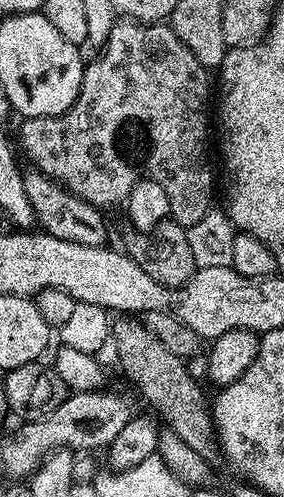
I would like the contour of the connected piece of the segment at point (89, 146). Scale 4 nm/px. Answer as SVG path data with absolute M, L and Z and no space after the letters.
M120 19L115 22L106 39L106 43L99 50L100 53L93 61L89 60L84 67L82 87L78 91L78 99L62 115L57 117L26 117L20 125L19 152L28 156L28 161L33 170L45 173L60 185L65 185L70 192L86 199L86 203L96 206L101 211L108 211L111 205L127 202L130 191L141 179L162 183L166 195L170 199L170 217L185 227L198 223L202 215L206 215L213 208L212 201L212 161L208 158L208 100L214 97L214 81L210 78L210 71L198 59L194 59L190 47L174 35L171 24L168 23L141 23L131 19Z

